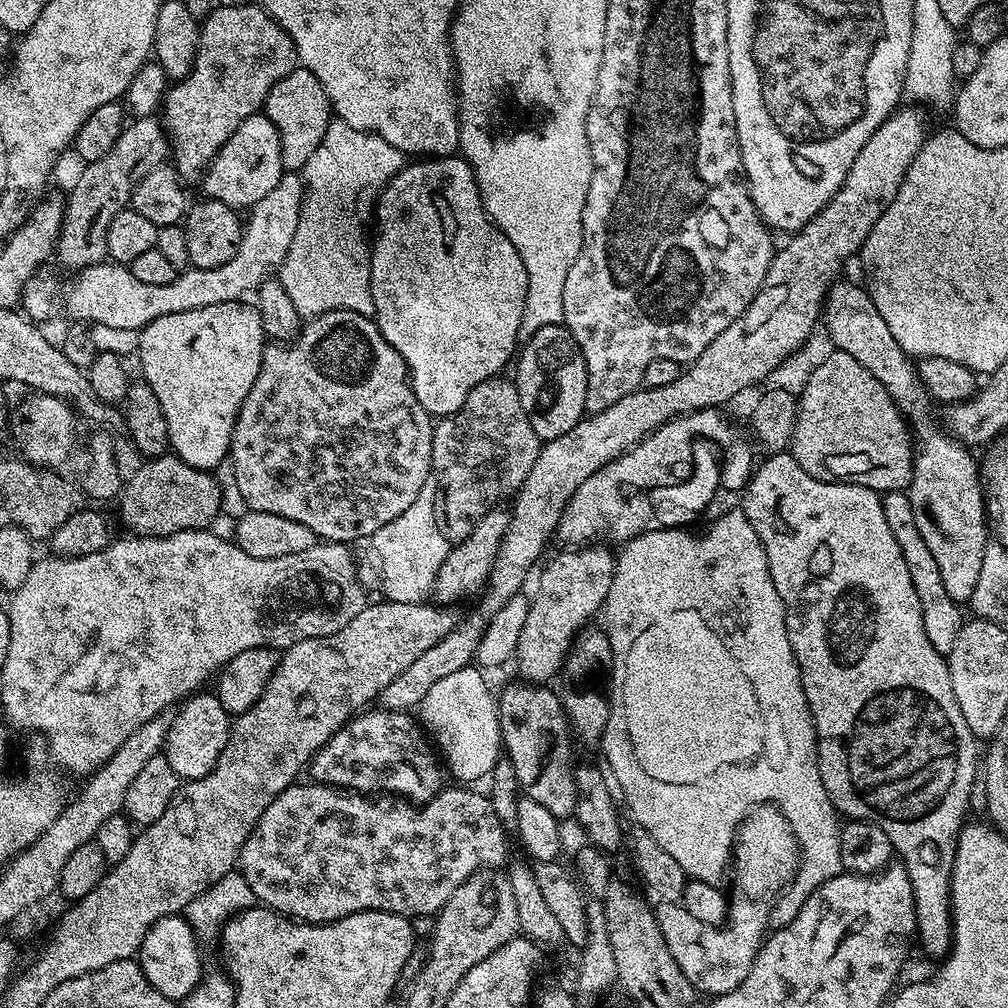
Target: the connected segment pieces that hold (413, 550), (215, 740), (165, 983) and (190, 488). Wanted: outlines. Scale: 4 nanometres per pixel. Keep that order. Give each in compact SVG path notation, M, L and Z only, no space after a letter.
M397 520L386 522L382 530L375 532L370 538L370 544L380 559L380 576L384 579L384 592L388 600L419 604L429 599L435 586L435 576L439 567L445 562L450 549L450 541L444 537L436 520L428 520L428 524L416 524L416 528L403 530Z
M208 690L197 691L175 709L168 739L162 749L163 756L170 762L170 770L174 770L177 778L184 782L210 774L228 741L230 731L228 711L216 695L211 691L204 691Z
M183 915L167 916L154 922L138 953L140 969L154 990L170 1000L180 1002L196 989L202 979L200 948L196 943L198 937Z
M163 454L149 459L141 468L132 472L132 477L123 481L118 505L120 504L120 520L129 528L133 537L142 536L169 536L178 534L182 530L194 530L195 528L207 529L208 524L215 516L221 515L220 487L215 475L211 471L201 470L190 466L175 454Z

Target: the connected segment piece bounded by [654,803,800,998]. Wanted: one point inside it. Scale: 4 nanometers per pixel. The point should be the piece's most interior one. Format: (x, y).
(766, 855)

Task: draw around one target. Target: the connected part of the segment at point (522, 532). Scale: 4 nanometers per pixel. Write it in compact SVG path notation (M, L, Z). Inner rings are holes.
M916 106L904 107L897 107L892 115L884 119L882 126L878 126L878 130L870 134L866 146L862 146L858 158L854 158L854 166L850 166L842 186L829 204L814 219L808 221L805 228L795 233L789 239L792 241L781 252L779 249L773 255L767 278L759 288L758 294L751 300L750 306L734 322L730 322L730 325L726 326L726 329L722 330L709 346L706 346L702 354L692 361L674 382L670 382L668 386L636 389L624 395L606 410L585 416L561 437L545 441L541 445L533 469L530 470L523 486L513 499L514 506L509 511L507 532L501 540L501 548L490 570L487 585L479 597L480 605L465 620L463 617L457 623L456 629L446 634L442 642L438 642L438 646L430 646L430 650L425 650L420 657L414 658L414 662L410 662L410 666L406 666L406 670L402 670L402 674L398 674L394 682L390 682L390 686L378 698L379 703L385 704L383 705L385 709L393 713L419 709L421 702L426 699L427 692L430 691L430 686L434 686L434 682L442 682L449 674L465 671L473 663L478 650L478 642L482 642L482 634L488 629L488 623L498 614L498 610L502 610L502 606L510 602L510 598L523 591L522 586L530 568L541 556L550 531L553 533L559 527L565 506L573 496L574 490L586 478L596 473L602 466L616 460L617 457L623 456L633 445L640 443L645 436L668 420L704 408L723 407L722 404L770 375L784 359L792 355L811 336L816 324L819 325L824 297L828 289L843 273L840 271L843 270L844 263L851 256L855 257L859 253L874 222L882 218L886 206L890 206L894 194L898 194L898 186L902 186L902 178L906 178L906 170L910 170L910 162L914 162L918 150L924 144L926 131L924 132L924 116L919 112L921 109Z

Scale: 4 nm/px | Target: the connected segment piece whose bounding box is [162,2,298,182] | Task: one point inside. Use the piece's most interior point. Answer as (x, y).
(243, 50)

